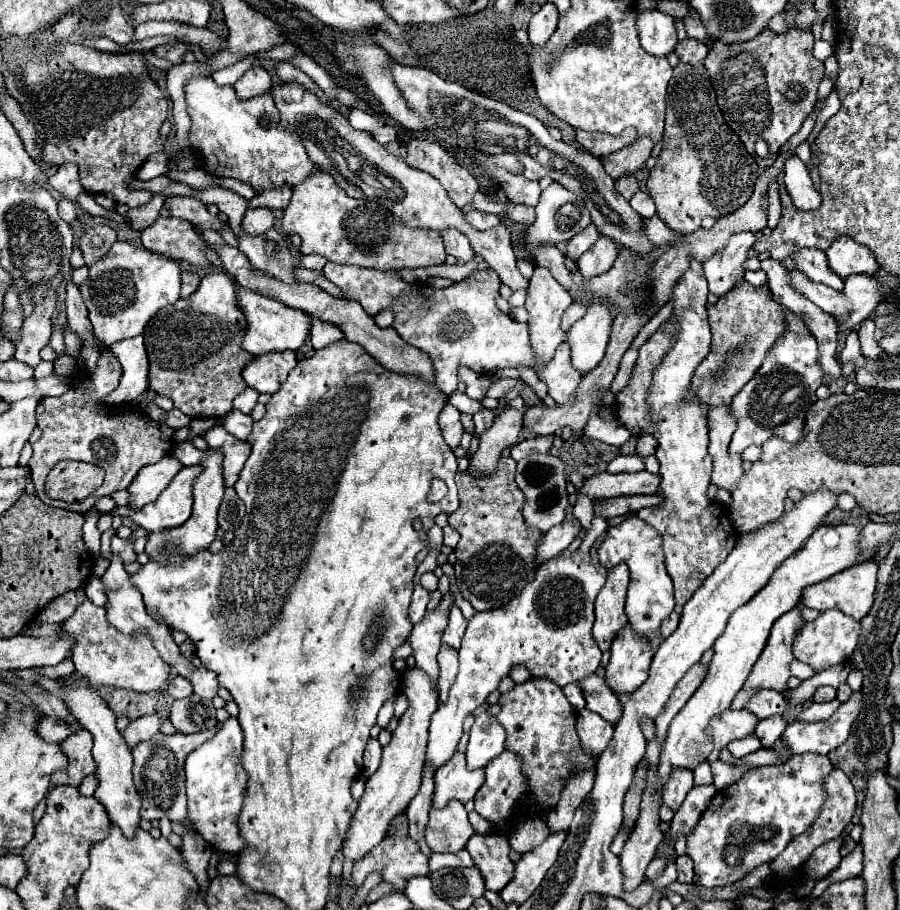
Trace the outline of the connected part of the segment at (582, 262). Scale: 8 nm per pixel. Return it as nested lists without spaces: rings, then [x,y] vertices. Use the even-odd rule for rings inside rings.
[[[600,236],[594,244],[594,248],[590,248],[590,252],[584,252],[584,256],[576,262],[578,264],[578,272],[584,276],[584,278],[590,278],[590,276],[598,276],[598,274],[604,274],[610,270],[610,266],[614,264],[618,256],[618,246],[612,238],[606,238],[606,236]]]

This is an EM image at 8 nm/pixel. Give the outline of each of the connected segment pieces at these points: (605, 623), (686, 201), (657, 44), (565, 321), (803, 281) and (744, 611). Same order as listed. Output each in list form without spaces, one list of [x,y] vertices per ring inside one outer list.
[[[618,564],[608,570],[606,584],[596,596],[596,622],[594,622],[594,640],[600,646],[600,650],[608,650],[614,636],[618,634],[624,624],[628,624],[626,612],[624,612],[624,600],[626,600],[626,588],[628,588],[628,568],[626,564]]]
[[[680,62],[668,84],[664,146],[646,184],[658,216],[680,234],[696,232],[704,216],[718,220],[744,206],[758,176],[756,158],[746,152],[716,104],[716,92],[706,68]]]
[[[636,8],[638,20],[636,28],[640,34],[642,48],[654,56],[666,56],[674,50],[678,36],[674,28],[674,18],[666,16],[658,10],[642,10]]]
[[[572,302],[572,306],[562,314],[562,330],[566,332],[576,320],[580,320],[586,314],[586,306],[580,302]]]
[[[792,270],[790,272],[790,286],[800,292],[802,296],[806,296],[808,300],[812,300],[818,308],[822,308],[828,314],[846,314],[848,312],[848,300],[842,296],[842,292],[836,292],[824,284],[816,284],[812,280],[808,280],[806,274]]]
[[[852,524],[818,526],[816,532],[802,544],[802,548],[796,554],[788,556],[774,570],[766,586],[746,606],[740,606],[738,610],[734,610],[734,614],[730,616],[726,624],[724,634],[714,642],[714,658],[708,666],[706,678],[702,680],[698,690],[692,694],[692,698],[686,702],[682,712],[672,720],[668,728],[668,736],[662,746],[662,760],[658,766],[660,784],[668,780],[668,774],[674,766],[696,768],[700,762],[708,758],[708,754],[714,748],[710,744],[710,736],[706,734],[708,722],[718,712],[728,710],[734,696],[742,690],[746,678],[750,676],[756,660],[760,658],[766,646],[774,620],[778,620],[782,614],[786,614],[800,602],[804,588],[854,566],[854,562],[858,560],[858,532],[860,530]]]

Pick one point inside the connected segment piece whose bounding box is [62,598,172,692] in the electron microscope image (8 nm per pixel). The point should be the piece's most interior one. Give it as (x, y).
(105, 656)

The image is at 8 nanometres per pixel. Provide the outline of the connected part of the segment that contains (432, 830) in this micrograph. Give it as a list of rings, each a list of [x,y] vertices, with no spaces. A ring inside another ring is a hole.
[[[450,800],[446,808],[430,810],[430,820],[424,834],[432,852],[458,852],[474,834],[474,828],[468,822],[464,804]]]

